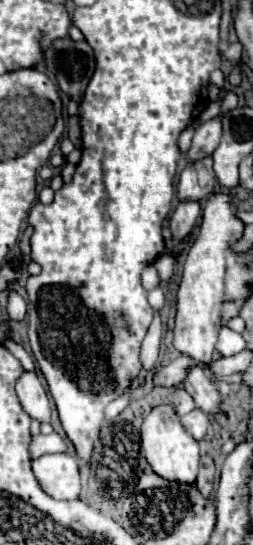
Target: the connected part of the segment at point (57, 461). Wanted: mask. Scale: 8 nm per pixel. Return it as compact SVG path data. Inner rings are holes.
M68 453L42 455L32 461L32 471L52 499L78 499L82 481L76 457Z

